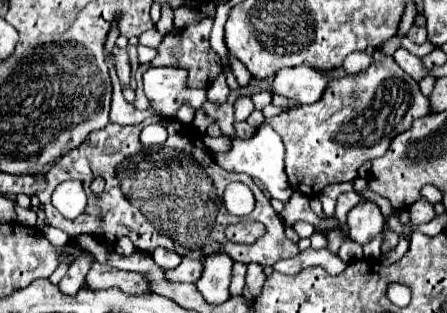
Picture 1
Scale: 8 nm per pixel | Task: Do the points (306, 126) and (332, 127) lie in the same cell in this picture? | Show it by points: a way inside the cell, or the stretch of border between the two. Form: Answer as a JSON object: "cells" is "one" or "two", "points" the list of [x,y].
{"cells":"one","points":[[316,132]]}

